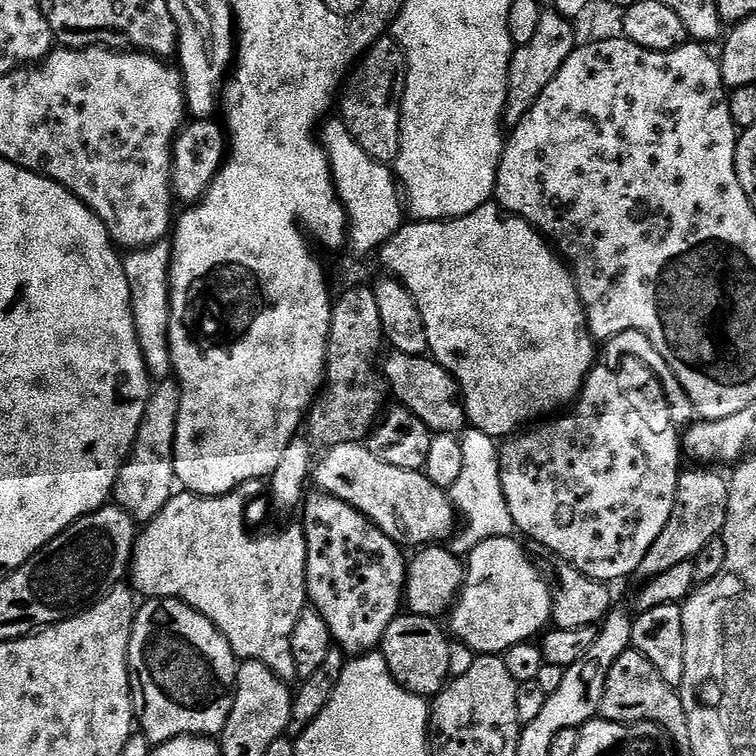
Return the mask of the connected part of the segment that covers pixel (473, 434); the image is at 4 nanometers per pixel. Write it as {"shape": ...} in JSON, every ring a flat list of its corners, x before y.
{"shape":[[474,427,465,429,461,433,460,441,463,456,462,473,448,493,459,517,463,521,465,519,467,524,464,530,462,528,455,535,450,548,455,554,464,556,486,538,512,536,516,527,506,503,505,491,502,490,497,441]]}

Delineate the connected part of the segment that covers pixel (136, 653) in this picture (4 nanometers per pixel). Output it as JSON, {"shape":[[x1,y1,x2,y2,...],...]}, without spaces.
{"shape":[[145,599,143,603,137,607,134,626,130,634,130,646,128,647,128,673,130,674,130,682,132,683,132,710,139,731,153,745,164,744,167,740,173,740,179,736,219,737,220,733,224,731,226,722,230,718,232,700,236,696,237,667,238,657,232,652,230,642,226,642,226,638,216,629,214,622,210,622,198,610,194,610,189,604,184,603,182,600]]}

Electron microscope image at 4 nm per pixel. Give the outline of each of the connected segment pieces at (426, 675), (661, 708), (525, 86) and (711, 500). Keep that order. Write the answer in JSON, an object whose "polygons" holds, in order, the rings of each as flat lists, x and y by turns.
{"polygons":[[[404,614,390,626,384,635,382,651,384,661,394,677,406,691,416,696,434,698,446,687,452,676,450,654,452,644,450,636,439,628,435,619,424,619,413,614]],[[638,651,623,652,618,662,614,662,606,678,606,694,602,694,600,716,619,724,637,724,638,722,656,724,664,729,664,733,677,749,687,750,690,746,690,730,679,691,670,687,662,678,662,674,654,670,654,662,650,662,650,658,646,658]],[[544,10,534,38,517,47,512,53,512,61,508,67,508,101,504,107,505,125,515,126,522,122,522,118,532,109,534,102,538,102,542,90,546,90,546,86,554,82,558,70,562,70,566,58,570,58,577,46,573,21,553,10]],[[702,466,697,469,687,469,681,473,671,518,635,570,635,575,641,576,641,581,653,580,658,574,666,574,666,570,673,566,694,560,707,542,717,539,723,533,729,508,729,481,725,477,723,479,717,469]]]}

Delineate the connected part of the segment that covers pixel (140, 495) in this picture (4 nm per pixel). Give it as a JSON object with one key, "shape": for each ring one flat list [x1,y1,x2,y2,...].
{"shape":[[175,379,161,380,151,389,148,405,142,414,132,450,116,479,115,507,126,510,137,520,153,520,164,509,166,502,177,491,178,481,174,470,176,457,176,427,180,413,180,386]]}

